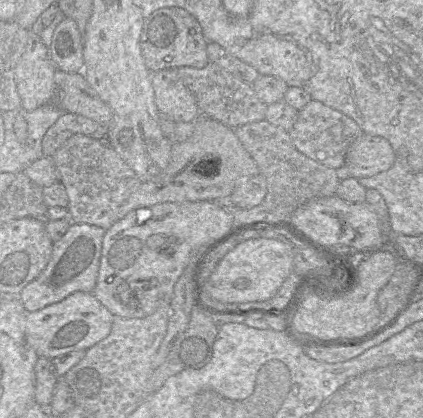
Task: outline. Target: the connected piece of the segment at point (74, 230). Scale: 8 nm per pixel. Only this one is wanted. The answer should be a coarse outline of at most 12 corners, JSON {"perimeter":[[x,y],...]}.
{"perimeter":[[70,224],[18,295],[27,312],[93,292],[105,231]]}

